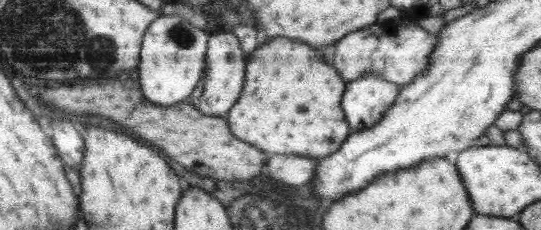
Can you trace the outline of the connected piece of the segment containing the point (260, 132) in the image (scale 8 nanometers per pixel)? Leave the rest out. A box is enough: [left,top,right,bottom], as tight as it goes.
[225,37,351,159]

